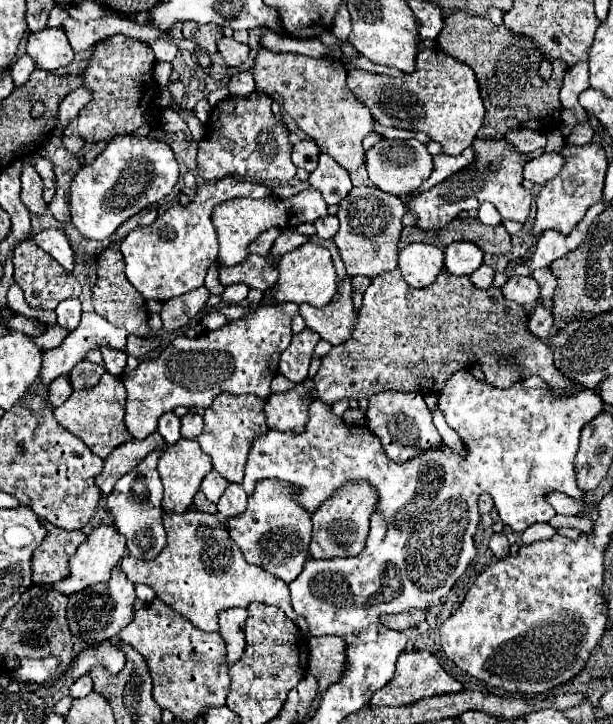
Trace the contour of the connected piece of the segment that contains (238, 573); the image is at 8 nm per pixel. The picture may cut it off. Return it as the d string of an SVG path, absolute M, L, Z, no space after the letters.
M196 509L184 513L164 513L164 525L168 545L156 559L142 561L136 557L122 557L120 567L132 583L152 587L160 601L170 605L202 631L218 629L218 621L214 621L214 617L220 611L230 607L248 607L252 601L280 607L302 633L308 631L306 621L298 617L290 605L288 585L264 569L246 563L240 547L228 537L228 531L222 527L222 519L218 515L208 515Z

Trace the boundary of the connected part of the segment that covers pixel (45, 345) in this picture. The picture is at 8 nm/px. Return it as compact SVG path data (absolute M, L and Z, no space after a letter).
M52 325L52 327L48 327L48 331L46 331L44 335L32 337L32 339L34 339L34 343L36 343L38 347L42 347L44 351L48 351L48 349L60 345L66 335L68 335L68 329L64 329L64 327L60 327L60 325Z

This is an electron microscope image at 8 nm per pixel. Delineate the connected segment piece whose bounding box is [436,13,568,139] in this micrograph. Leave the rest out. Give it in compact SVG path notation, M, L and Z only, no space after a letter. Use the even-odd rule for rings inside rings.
M452 13L446 19L442 33L436 43L440 49L458 61L472 67L476 81L480 85L480 95L486 107L484 123L476 135L476 139L502 139L510 129L532 129L538 133L554 131L562 125L560 121L560 85L566 73L564 61L554 61L554 73L546 81L538 75L538 67L542 63L542 53L538 45L524 35L510 33L504 25L494 25L490 19L472 17L468 13Z

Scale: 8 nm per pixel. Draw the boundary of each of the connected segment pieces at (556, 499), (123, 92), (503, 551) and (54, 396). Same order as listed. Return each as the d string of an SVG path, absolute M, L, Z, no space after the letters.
M548 493L548 499L556 509L556 513L562 513L562 515L586 515L590 511L586 501L576 501L564 493Z
M126 35L98 41L84 69L84 87L92 93L92 101L78 113L78 131L84 141L110 141L116 135L130 135L148 123L146 113L156 111L156 95L160 93L152 75L154 65L154 51L144 41Z
M494 533L492 539L490 539L490 549L494 551L494 555L496 555L498 559L506 557L506 555L510 553L510 543L508 543L506 535L502 535L502 533Z
M68 375L56 377L56 379L50 383L50 397L48 397L48 401L52 403L52 407L60 407L72 391L74 391L74 389L72 389L72 385L68 383Z

